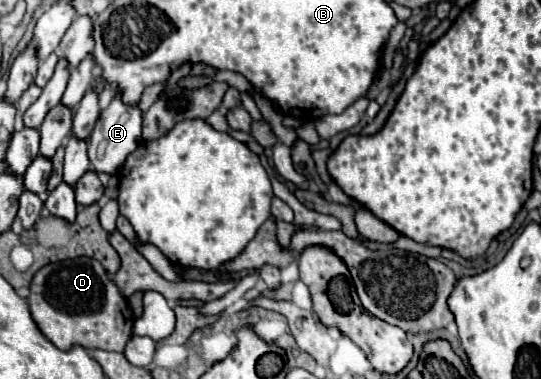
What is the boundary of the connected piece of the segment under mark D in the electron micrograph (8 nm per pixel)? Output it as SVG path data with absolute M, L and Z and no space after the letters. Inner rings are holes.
M91 257L67 259L41 267L31 281L27 303L41 333L61 351L69 351L75 345L85 349L123 351L133 335L135 317L127 299L107 275L105 267Z

